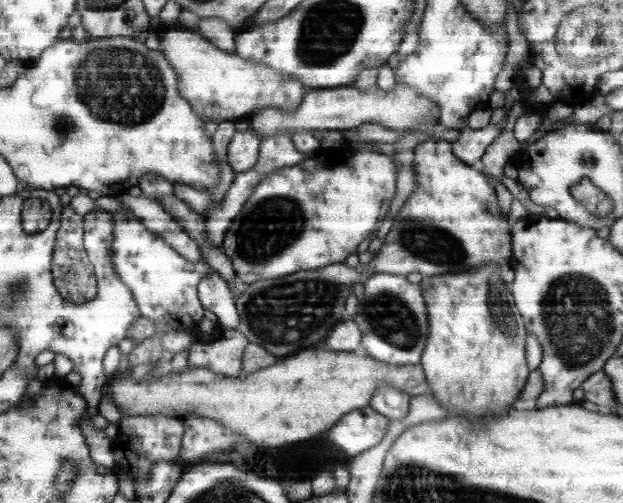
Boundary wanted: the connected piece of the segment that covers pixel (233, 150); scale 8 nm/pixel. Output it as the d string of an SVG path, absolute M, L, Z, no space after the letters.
M236 131L231 145L228 147L228 160L236 174L249 169L256 164L261 137L250 132Z

